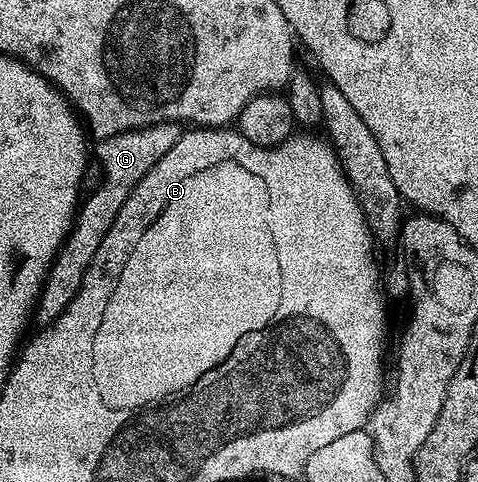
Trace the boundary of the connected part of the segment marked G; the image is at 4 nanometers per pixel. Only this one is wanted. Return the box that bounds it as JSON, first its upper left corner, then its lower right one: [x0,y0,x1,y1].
[35,122,182,324]

